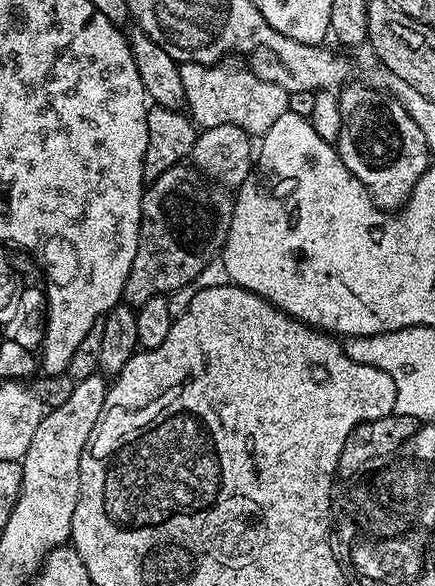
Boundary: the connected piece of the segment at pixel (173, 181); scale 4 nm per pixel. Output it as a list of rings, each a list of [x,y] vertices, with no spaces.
[[[188,163],[162,171],[145,188],[140,212],[140,242],[126,279],[123,304],[138,307],[146,299],[163,297],[192,284],[210,262],[217,260],[230,231],[232,203],[229,190],[209,181]]]

